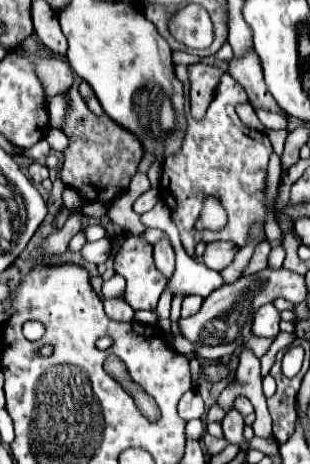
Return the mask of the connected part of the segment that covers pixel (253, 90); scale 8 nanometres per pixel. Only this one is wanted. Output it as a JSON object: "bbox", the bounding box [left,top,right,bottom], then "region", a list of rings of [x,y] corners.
{"bbox":[228,48,282,114],"region":[[[252,48],[246,50],[242,58],[232,56],[228,60],[228,74],[238,80],[238,84],[246,90],[254,108],[266,108],[282,114],[278,104],[274,102],[274,98],[270,98],[270,92],[266,90],[266,82],[262,78],[262,64],[258,62],[258,54],[254,54]]]}

